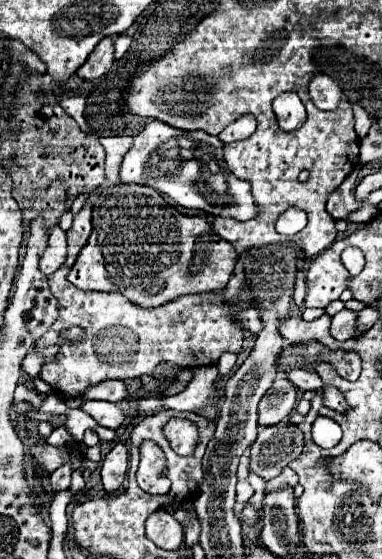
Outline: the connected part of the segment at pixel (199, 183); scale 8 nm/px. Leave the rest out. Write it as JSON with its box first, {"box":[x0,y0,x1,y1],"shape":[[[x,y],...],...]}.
{"box":[118,122,256,220],"shape":[[[150,122],[124,154],[118,182],[142,184],[170,196],[184,208],[198,208],[214,216],[250,220],[256,216],[256,206],[250,194],[250,184],[238,180],[224,162],[224,144],[218,136],[204,130],[184,132],[166,122]]]}

